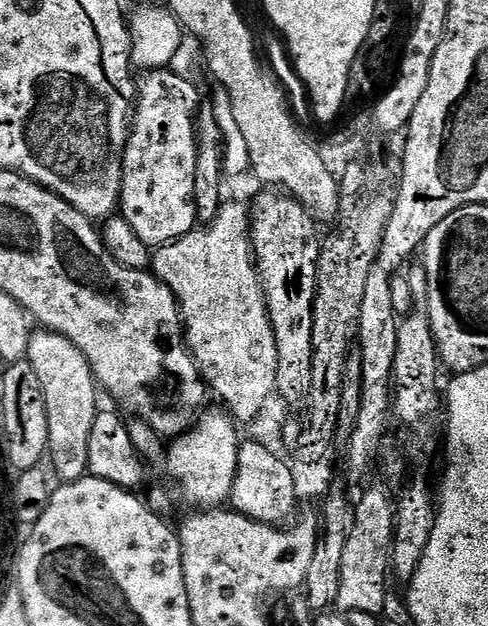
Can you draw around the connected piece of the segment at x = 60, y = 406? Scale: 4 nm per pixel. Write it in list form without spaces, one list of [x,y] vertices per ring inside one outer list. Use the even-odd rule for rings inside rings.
[[[36,331],[31,334],[26,360],[36,374],[36,384],[44,395],[44,407],[48,416],[48,453],[52,457],[52,469],[57,482],[80,481],[88,473],[88,448],[90,427],[98,412],[96,406],[97,382],[88,361],[57,333]]]

